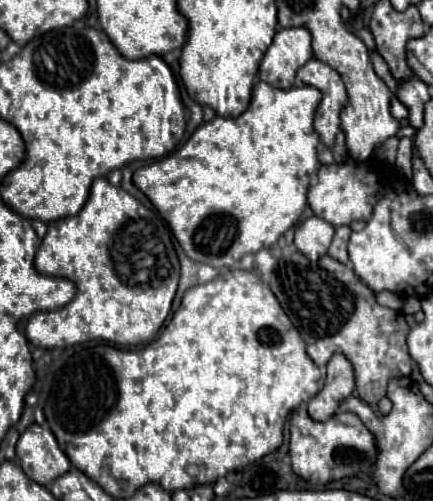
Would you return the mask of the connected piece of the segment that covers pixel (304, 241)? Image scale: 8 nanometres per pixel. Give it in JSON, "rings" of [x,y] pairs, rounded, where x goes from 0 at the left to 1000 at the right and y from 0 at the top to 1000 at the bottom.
{"rings":[[[716,433],[688,449],[679,465],[684,497],[711,517],[739,517],[758,505],[758,493],[771,473],[771,453],[739,433]]]}

